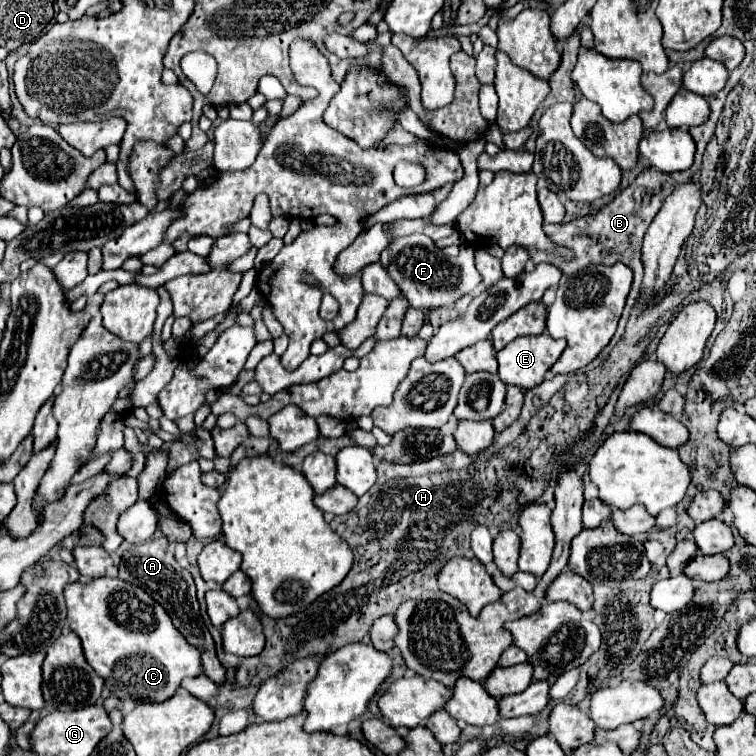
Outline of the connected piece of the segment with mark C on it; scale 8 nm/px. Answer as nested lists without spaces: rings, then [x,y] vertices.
[[[98,577],[90,583],[68,583],[64,589],[64,599],[68,605],[68,625],[80,637],[86,661],[94,667],[94,671],[106,681],[106,687],[118,699],[134,699],[134,701],[166,701],[180,687],[184,677],[196,677],[202,673],[200,669],[200,651],[192,647],[172,625],[168,613],[140,587],[126,583],[122,579]]]

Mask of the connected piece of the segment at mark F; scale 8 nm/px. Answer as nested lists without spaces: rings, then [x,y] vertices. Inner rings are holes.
[[[420,233],[392,239],[390,247],[382,251],[380,263],[402,291],[402,297],[406,297],[412,307],[420,307],[420,309],[434,309],[446,303],[456,303],[460,297],[470,293],[482,281],[478,269],[474,267],[472,245],[462,245],[458,257],[448,257],[442,253],[442,249],[434,245],[430,237]]]

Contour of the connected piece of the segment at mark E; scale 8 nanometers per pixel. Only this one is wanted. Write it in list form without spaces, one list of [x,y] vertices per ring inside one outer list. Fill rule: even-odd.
[[[546,333],[518,337],[496,353],[498,375],[504,383],[532,389],[544,381],[546,371],[558,361],[564,347],[564,339],[552,339]]]

